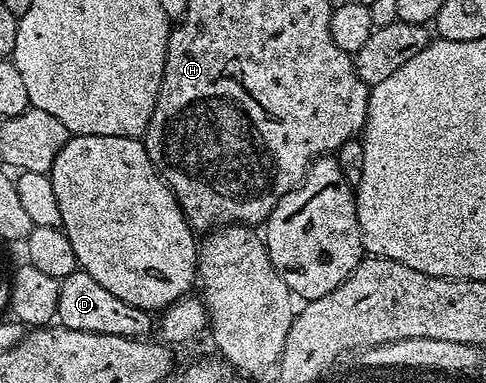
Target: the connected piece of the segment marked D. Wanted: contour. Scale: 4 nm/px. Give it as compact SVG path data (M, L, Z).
M80 268L71 276L61 279L56 321L79 332L95 332L124 338L145 338L155 330L155 318L150 311L135 308L119 300L119 296L111 296L111 292L107 292L107 288L99 284L99 280L95 280L86 270Z

